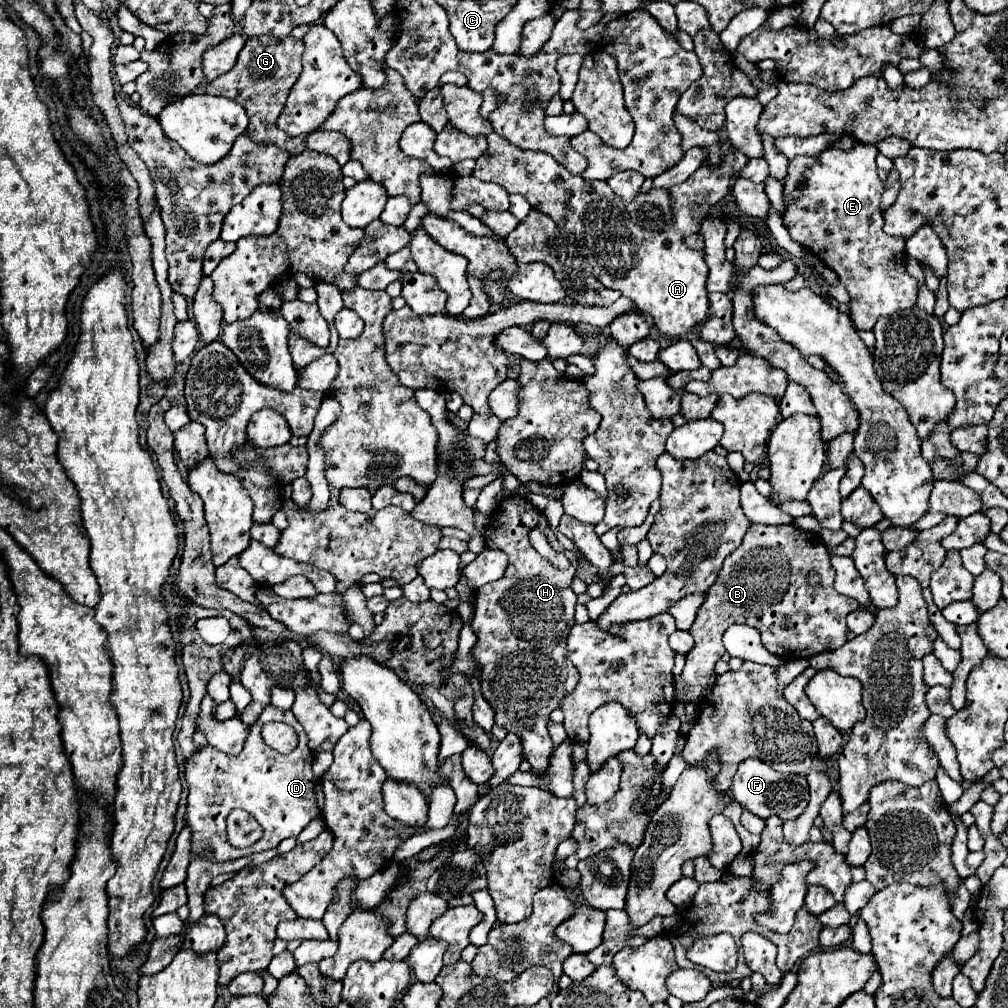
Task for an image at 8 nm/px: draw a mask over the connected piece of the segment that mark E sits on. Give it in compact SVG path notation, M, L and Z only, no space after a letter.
M855 141L851 149L843 151L831 147L815 157L797 157L789 163L785 179L785 215L783 223L791 233L791 239L817 255L827 267L831 267L839 281L845 285L851 297L851 319L857 329L873 329L881 315L893 315L895 311L909 309L917 301L917 281L905 271L905 241L893 239L883 231L883 215L879 211L881 179L877 177L875 145Z

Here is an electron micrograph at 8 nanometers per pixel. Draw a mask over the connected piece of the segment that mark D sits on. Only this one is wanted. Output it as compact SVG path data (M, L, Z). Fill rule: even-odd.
M267 705L257 723L251 727L245 747L239 755L225 755L213 747L201 747L193 759L187 761L185 777L189 783L187 795L187 825L193 831L193 849L191 855L197 857L207 853L215 861L231 861L243 855L259 853L265 849L277 847L287 837L297 837L309 821L321 815L323 809L323 785L311 771L315 753L307 747L307 735L291 711L279 711L273 705ZM267 721L283 721L291 725L299 735L299 745L293 753L281 755L265 745L261 737L261 727ZM231 809L249 811L263 829L263 839L251 847L237 849L231 847L225 833L225 819Z

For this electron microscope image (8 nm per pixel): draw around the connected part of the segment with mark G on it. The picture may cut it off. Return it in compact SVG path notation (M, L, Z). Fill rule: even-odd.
M259 35L259 37L249 37L245 47L241 49L237 63L231 71L219 75L217 79L209 81L205 85L205 91L209 95L221 95L227 99L233 99L241 103L249 117L249 137L257 143L277 143L277 147L285 147L291 151L291 155L303 153L305 149L315 149L319 153L331 155L337 159L339 165L349 161L351 153L351 143L345 135L339 131L315 131L309 135L299 135L297 139L287 137L285 131L277 127L277 117L283 111L283 105L287 101L287 95L291 87L295 85L297 77L301 75L301 55L303 55L303 41L289 37L277 39L273 35Z

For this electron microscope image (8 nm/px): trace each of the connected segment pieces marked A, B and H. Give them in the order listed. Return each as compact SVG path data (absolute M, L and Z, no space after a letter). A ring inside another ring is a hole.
M497 133L487 137L489 147L477 159L473 175L481 181L497 183L507 193L523 195L533 209L545 211L561 229L571 231L585 251L585 259L593 267L595 277L609 289L621 291L635 305L653 315L661 335L679 337L709 315L709 299L705 281L709 267L703 259L703 237L699 235L709 209L719 203L733 187L733 175L749 163L749 157L739 149L729 149L719 165L699 167L687 181L669 187L673 217L663 229L641 229L631 223L623 201L611 191L605 181L585 181L571 175L551 155L521 151L505 143Z
M751 525L743 537L743 543L723 561L723 567L717 575L717 583L709 587L705 593L705 603L697 611L697 619L691 627L691 635L695 637L695 647L687 655L685 669L681 673L681 681L687 685L687 693L681 703L699 703L713 683L717 681L715 663L723 657L723 633L733 623L753 625L761 633L761 641L773 655L781 659L805 659L823 651L833 651L847 643L847 615L859 609L859 603L851 597L845 597L833 589L835 569L831 567L831 555L823 545L821 537L811 531L803 531L795 525ZM815 571L821 579L819 587L813 587L807 577ZM787 621L789 627L783 629L781 623Z
M509 495L505 497L497 509L493 511L493 517L489 525L485 527L485 547L487 549L501 549L509 557L507 571L501 579L481 587L481 591L475 591L475 615L471 621L471 627L477 635L477 643L473 647L473 657L481 665L481 689L485 693L485 699L489 705L495 709L495 723L505 727L509 733L515 733L523 741L523 751L525 759L531 763L531 771L537 777L543 777L551 765L551 755L553 755L553 741L547 731L549 723L549 713L561 705L561 699L573 691L577 685L577 669L573 663L569 663L565 655L565 639L573 627L573 615L575 615L575 605L577 605L577 595L571 589L571 583L575 579L577 571L577 557L573 551L567 551L561 547L557 541L555 533L551 531L545 515L537 511L527 497L521 495ZM531 529L541 529L547 535L549 545L565 553L567 559L571 561L567 571L561 571L553 567L545 557L541 557L533 545L529 543L529 531Z

